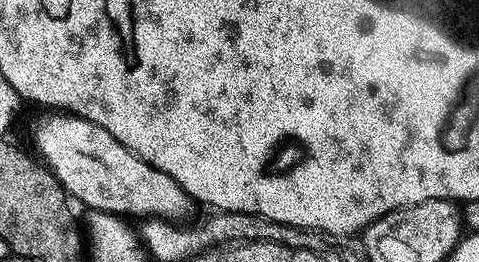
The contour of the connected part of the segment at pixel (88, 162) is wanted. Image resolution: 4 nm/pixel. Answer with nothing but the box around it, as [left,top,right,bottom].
[33,111,193,222]

